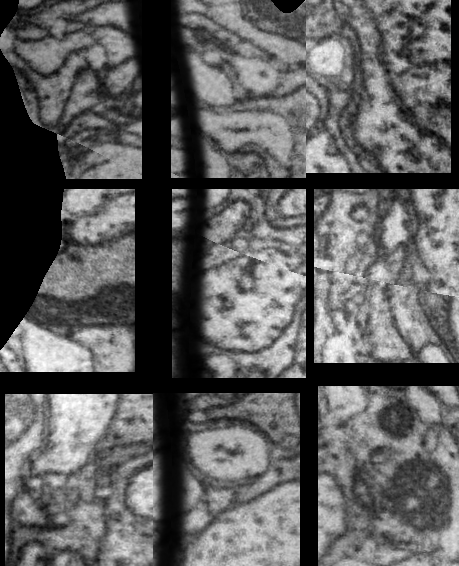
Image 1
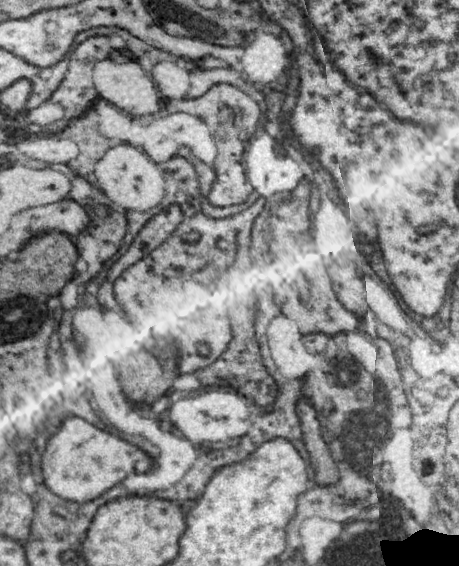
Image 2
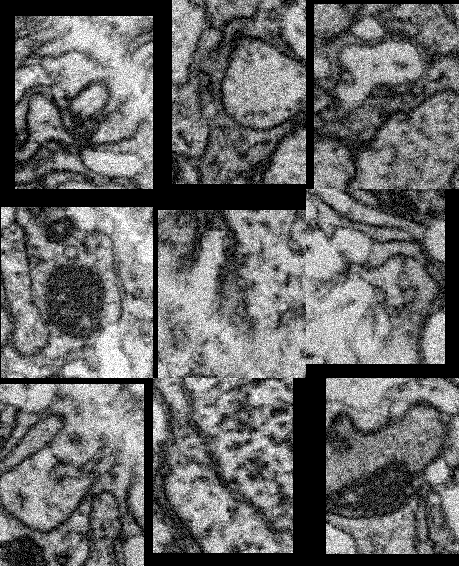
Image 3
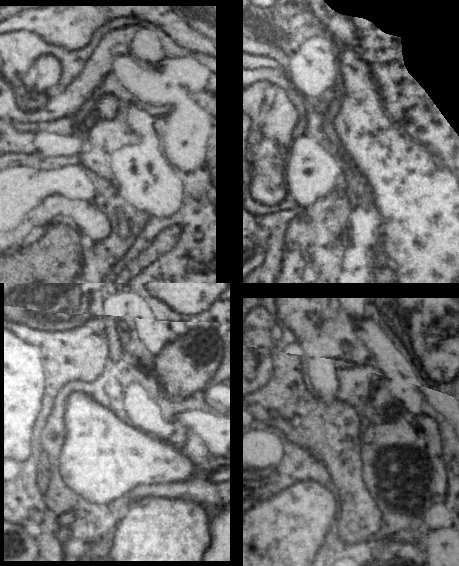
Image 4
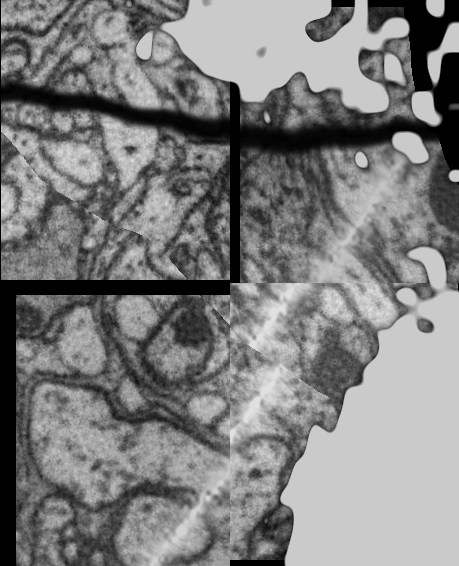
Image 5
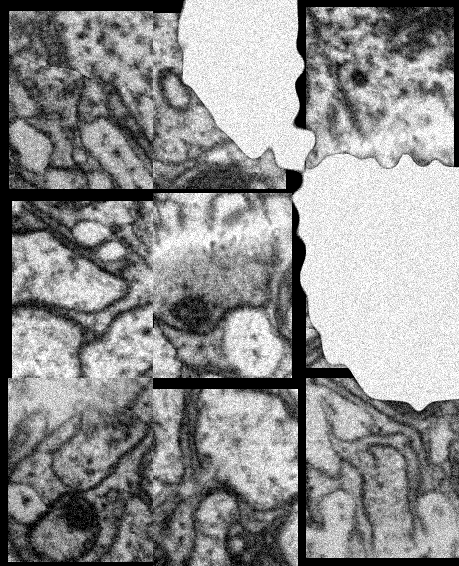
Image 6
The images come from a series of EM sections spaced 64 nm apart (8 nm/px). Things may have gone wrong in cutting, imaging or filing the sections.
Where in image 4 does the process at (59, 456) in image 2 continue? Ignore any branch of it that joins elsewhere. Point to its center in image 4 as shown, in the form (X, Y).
(103, 458)

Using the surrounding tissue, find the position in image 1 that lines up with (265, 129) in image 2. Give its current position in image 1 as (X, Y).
(320, 126)

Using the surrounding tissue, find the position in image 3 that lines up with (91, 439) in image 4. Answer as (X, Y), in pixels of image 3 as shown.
(249, 66)

